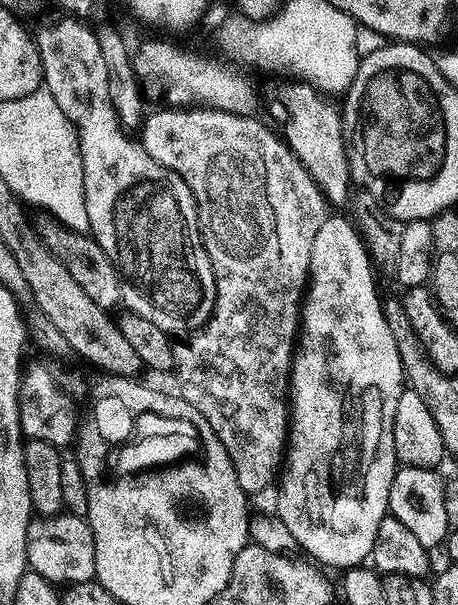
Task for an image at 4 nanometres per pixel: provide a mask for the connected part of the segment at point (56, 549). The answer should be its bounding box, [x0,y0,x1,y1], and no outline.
[26,512,96,588]

